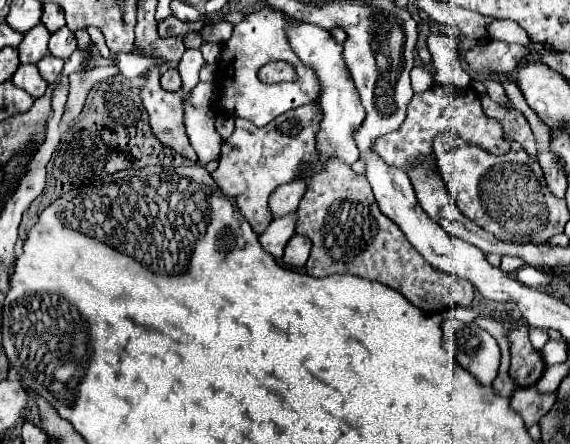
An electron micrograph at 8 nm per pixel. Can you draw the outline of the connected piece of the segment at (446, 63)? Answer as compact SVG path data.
M430 34L426 38L426 46L432 54L434 64L434 82L436 84L452 84L458 88L464 88L470 84L470 76L460 64L458 44L454 38L448 38L444 34Z

